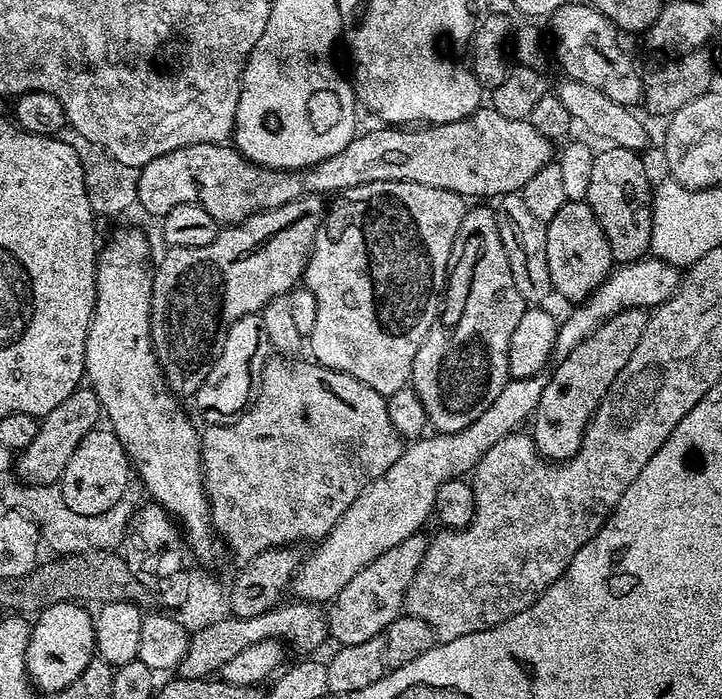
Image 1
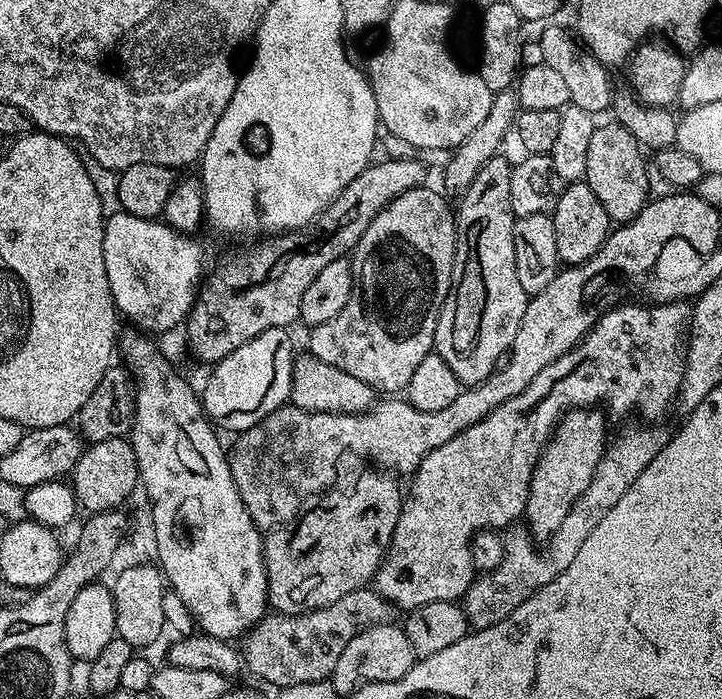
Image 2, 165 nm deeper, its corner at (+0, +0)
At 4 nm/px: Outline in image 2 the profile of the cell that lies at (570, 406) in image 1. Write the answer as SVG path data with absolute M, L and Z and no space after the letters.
M599 407L574 408L564 413L552 429L548 445L540 453L530 478L528 501L524 507L524 516L528 520L526 528L533 541L551 541L558 526L562 526L562 518L570 514L574 502L586 490L586 486L590 486L590 478L594 476L610 436L607 422L605 413Z

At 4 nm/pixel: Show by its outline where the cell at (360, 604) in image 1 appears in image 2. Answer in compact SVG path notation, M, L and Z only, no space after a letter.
M683 300L649 305L647 308L644 304L620 304L610 309L601 320L599 317L593 323L580 343L546 366L522 394L502 402L502 406L486 414L482 422L474 422L474 426L462 430L462 434L450 438L450 442L438 446L438 450L430 450L426 458L422 458L416 471L411 473L412 485L406 488L392 541L374 577L374 589L379 596L403 610L426 606L426 602L459 601L474 579L470 558L472 535L483 528L507 529L524 516L530 478L540 453L548 445L552 429L564 413L574 408L591 408L599 405L599 400L608 400L606 412L609 417L624 416L640 408L640 416L644 419L641 421L660 422L677 399L684 377L690 308Z

